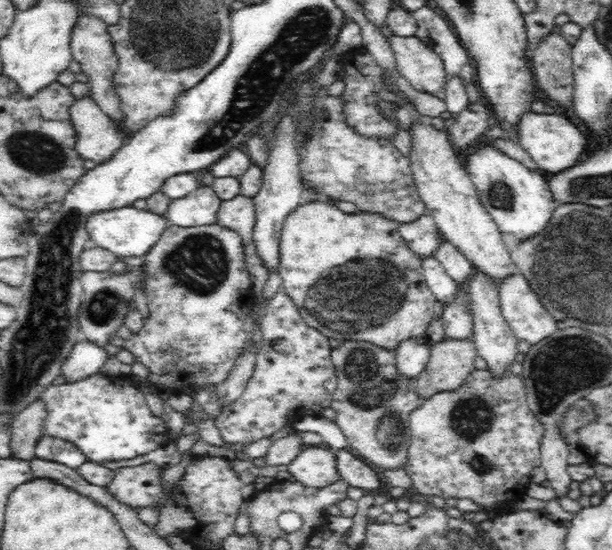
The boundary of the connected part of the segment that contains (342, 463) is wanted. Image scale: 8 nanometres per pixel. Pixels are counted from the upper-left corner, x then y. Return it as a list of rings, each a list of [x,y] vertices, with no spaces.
[[[332,448],[332,452],[336,455],[336,468],[342,481],[348,483],[350,487],[356,486],[366,491],[380,488],[380,478],[371,464],[349,449]]]

